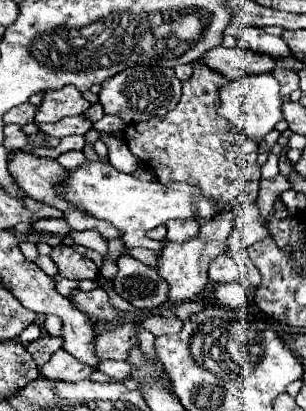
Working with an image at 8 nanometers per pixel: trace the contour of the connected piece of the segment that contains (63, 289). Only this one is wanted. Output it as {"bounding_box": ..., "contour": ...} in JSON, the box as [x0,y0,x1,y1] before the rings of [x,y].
{"bounding_box":[53,276,77,298],"contour":[[[53,276],[53,280],[55,280],[55,288],[57,288],[57,292],[59,294],[63,294],[65,298],[67,296],[71,296],[71,290],[75,290],[77,288],[77,282],[71,282],[71,280],[67,280],[67,278],[63,278],[63,276]]]}

